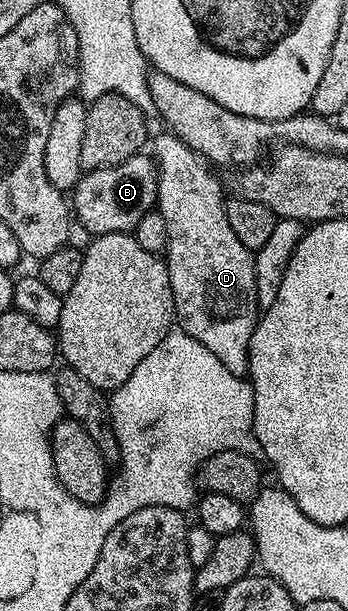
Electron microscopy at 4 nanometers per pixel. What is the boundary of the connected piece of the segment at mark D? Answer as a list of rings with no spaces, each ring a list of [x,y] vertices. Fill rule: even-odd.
[[[163,134],[156,139],[156,155],[154,154],[156,201],[162,217],[166,217],[166,262],[179,330],[206,345],[206,349],[210,349],[210,353],[214,353],[214,357],[218,357],[218,361],[222,361],[222,365],[230,369],[230,373],[247,376],[250,337],[262,311],[254,281],[253,252],[248,251],[246,245],[238,241],[234,229],[230,229],[230,221],[226,221],[224,212],[226,195],[225,192],[220,192],[219,181],[208,172],[209,164],[190,150],[177,135]]]

